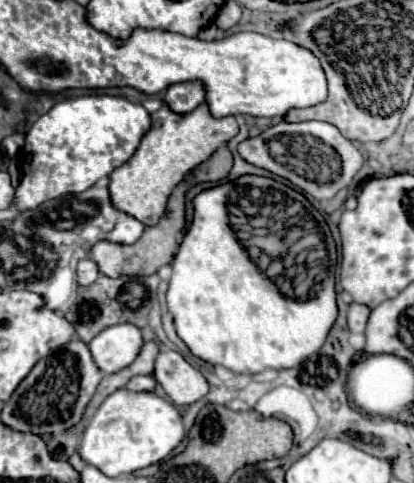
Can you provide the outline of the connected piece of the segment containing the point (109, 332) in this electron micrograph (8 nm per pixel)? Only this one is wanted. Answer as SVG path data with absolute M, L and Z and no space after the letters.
M115 324L101 330L91 342L89 348L97 366L105 374L113 374L129 366L143 346L141 330L133 324Z

